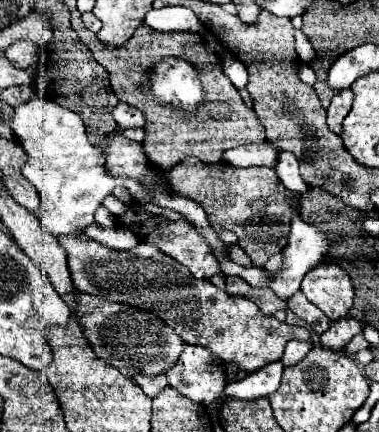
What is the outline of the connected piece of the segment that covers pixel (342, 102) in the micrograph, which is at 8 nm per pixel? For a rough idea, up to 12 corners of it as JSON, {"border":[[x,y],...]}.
{"border":[[349,87],[331,99],[327,125],[341,133],[341,121],[351,111]]}

